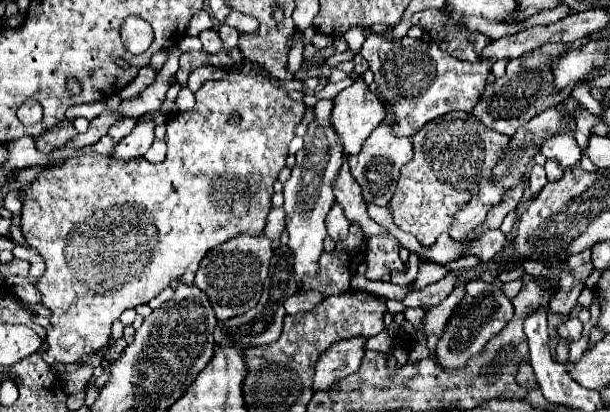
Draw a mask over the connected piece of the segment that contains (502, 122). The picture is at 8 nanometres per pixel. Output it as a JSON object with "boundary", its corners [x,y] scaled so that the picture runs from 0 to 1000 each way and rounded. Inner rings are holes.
{"boundary":[[[964,95],[954,100],[941,100],[938,109],[921,109],[921,104],[898,104],[879,124],[869,124],[849,143],[836,143],[830,158],[830,182],[813,192],[810,201],[803,201],[784,255],[777,260],[774,279],[780,289],[787,289],[797,308],[826,323],[826,328],[843,328],[843,318],[849,308],[856,308],[856,299],[866,299],[866,289],[872,289],[875,279],[885,279],[889,269],[918,255],[921,245],[931,240],[938,216],[925,216],[915,221],[905,211],[905,177],[902,177],[902,153],[905,143],[915,143],[931,114],[954,114],[957,104],[964,104]]]}

